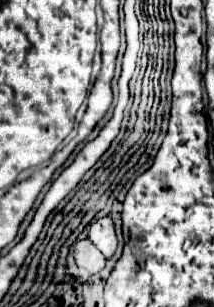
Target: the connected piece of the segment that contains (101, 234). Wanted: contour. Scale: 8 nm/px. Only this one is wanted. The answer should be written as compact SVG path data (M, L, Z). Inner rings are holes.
M102 217L102 219L92 221L92 225L88 229L88 239L104 253L106 259L110 259L116 253L118 237L116 237L114 223L110 217Z

